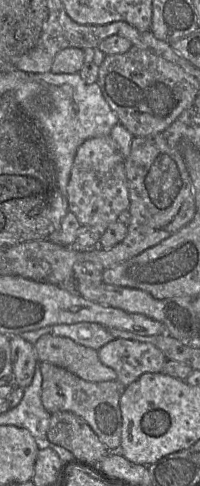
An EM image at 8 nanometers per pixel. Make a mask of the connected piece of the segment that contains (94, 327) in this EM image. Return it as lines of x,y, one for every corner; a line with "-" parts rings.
94,322
57,324
51,327
51,334
68,337
78,344
95,350
99,350
102,346
115,339
108,328

